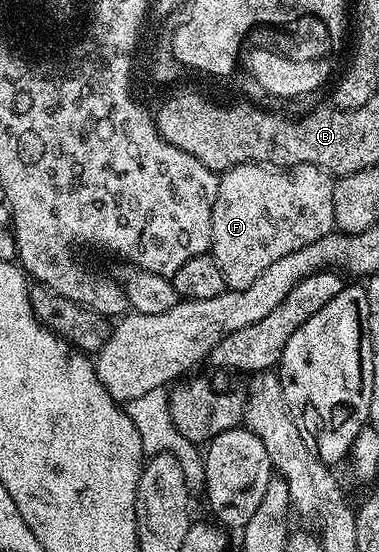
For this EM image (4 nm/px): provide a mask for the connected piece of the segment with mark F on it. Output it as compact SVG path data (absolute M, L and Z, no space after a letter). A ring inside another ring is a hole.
M243 163L219 176L220 184L212 210L210 254L222 269L224 286L241 291L274 261L333 234L334 179L323 167L309 163L293 167L270 167L263 163Z

